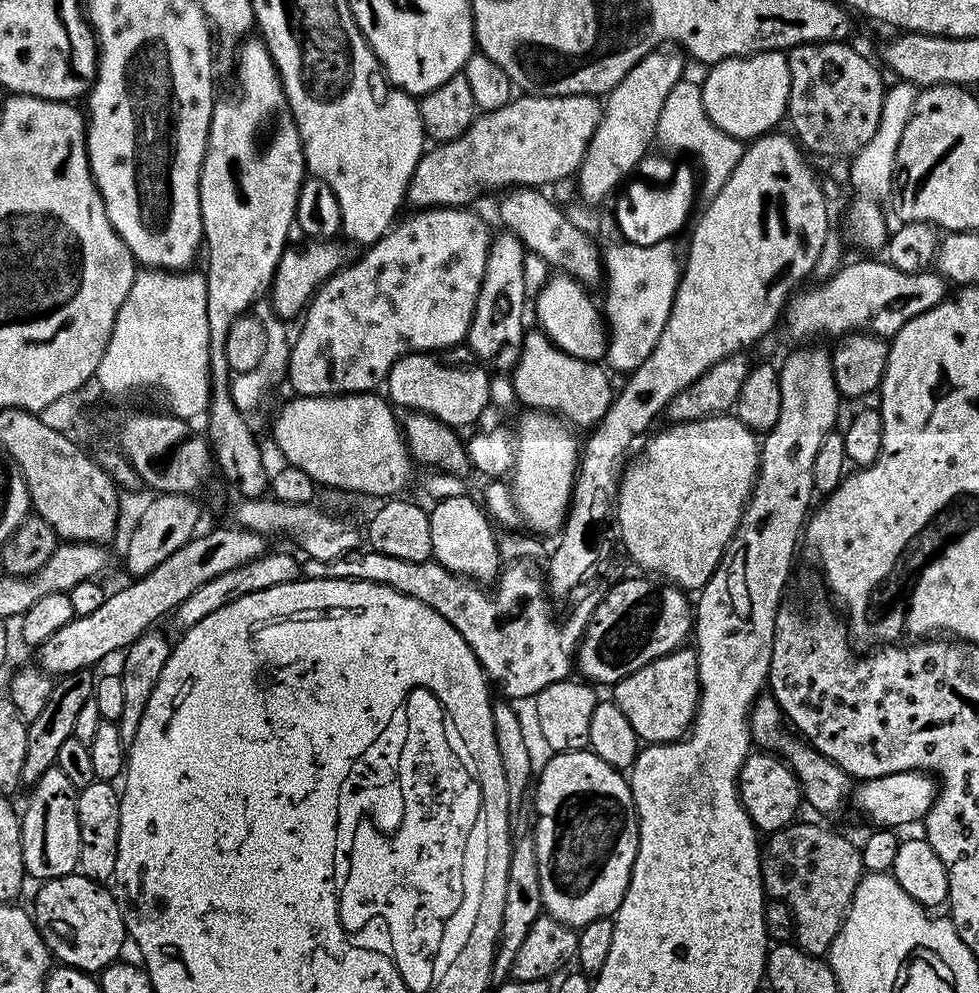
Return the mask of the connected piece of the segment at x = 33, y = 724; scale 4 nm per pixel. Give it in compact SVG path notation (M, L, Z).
M91 671L69 672L66 676L61 676L53 683L50 690L50 699L46 702L46 707L38 713L38 718L27 721L28 737L26 738L26 758L22 761L22 774L20 784L31 786L37 784L46 774L46 770L56 767L58 750L66 738L73 736L74 722L78 719L78 713L86 702L92 699L92 686L94 676Z

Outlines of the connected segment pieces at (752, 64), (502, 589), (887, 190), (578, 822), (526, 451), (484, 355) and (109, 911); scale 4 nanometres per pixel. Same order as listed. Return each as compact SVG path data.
M756 52L752 56L732 56L711 65L701 90L702 102L710 122L719 130L743 142L751 142L757 136L771 133L779 120L785 119L790 98L790 66L787 55L783 52Z
M363 551L357 556L341 554L330 560L305 559L302 564L303 575L310 580L365 580L371 584L393 588L430 606L430 610L442 614L442 618L446 618L446 622L450 622L450 626L454 626L454 630L458 630L458 634L466 638L466 646L470 646L470 650L484 667L484 674L494 685L495 691L509 701L531 701L539 692L546 690L546 686L559 680L567 680L573 675L576 647L584 636L584 627L588 625L589 605L578 605L565 618L564 624L556 624L555 618L552 617L553 601L546 591L541 573L539 576L532 569L535 567L524 562L509 563L491 585L492 592L487 592L484 589L487 587L481 586L477 581L454 574L435 562L402 562L402 558L390 558L390 554Z
M897 79L892 83L885 87L882 115L878 117L878 127L874 129L874 135L871 136L870 142L866 142L866 146L862 146L862 150L858 150L856 155L851 157L849 164L852 165L848 168L848 180L860 191L857 193L877 202L887 201L891 197L894 158L898 158L898 142L902 142L902 133L906 131L906 122L910 122L918 95L917 85L909 80Z
M591 750L582 752L557 752L549 755L549 760L545 762L544 769L539 769L538 779L534 784L534 800L536 796L536 812L540 817L536 820L534 835L536 837L536 849L538 850L538 882L542 884L542 902L544 912L552 916L558 922L577 930L586 927L590 922L594 922L603 916L611 917L622 906L622 898L628 889L630 874L634 866L634 858L638 854L638 842L640 841L640 821L636 819L636 807L632 797L631 783L626 779L623 771L609 766L602 762L602 758L595 756Z
M539 410L523 414L525 416L514 425L516 461L510 473L512 500L517 517L525 520L533 533L556 534L563 529L568 505L572 502L572 481L576 479L581 449L578 440L576 444L572 437L573 429L560 417Z
M500 230L493 235L492 245L486 254L486 270L482 274L478 302L474 306L474 318L468 331L467 347L489 369L500 374L511 373L524 347L524 307L530 304L528 268L524 265L524 256L524 243L515 233Z
M73 874L43 881L37 888L40 889L36 892L36 908L34 907L36 929L42 934L49 953L61 965L79 968L81 972L89 974L99 974L121 959L120 951L124 948L124 940L126 944L129 939L128 931L124 929L124 909L121 901L104 889L107 887L103 883Z

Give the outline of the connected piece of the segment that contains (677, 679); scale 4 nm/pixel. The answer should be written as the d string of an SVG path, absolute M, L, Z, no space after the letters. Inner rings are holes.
M681 646L642 666L642 670L634 670L634 674L617 682L610 696L616 701L618 710L626 714L630 726L634 726L641 741L648 744L672 744L675 740L683 740L696 718L696 706L700 702L695 651L691 647Z

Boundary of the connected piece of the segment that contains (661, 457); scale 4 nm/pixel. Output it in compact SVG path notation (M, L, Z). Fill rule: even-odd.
M732 414L676 422L668 427L672 428L657 436L649 435L643 441L644 449L627 461L620 477L620 491L616 494L614 520L618 532L620 528L620 540L629 558L640 567L637 569L655 574L681 590L699 590L714 574L736 533L744 505L752 495L752 486L760 471L762 448L756 445L757 433L750 431Z

